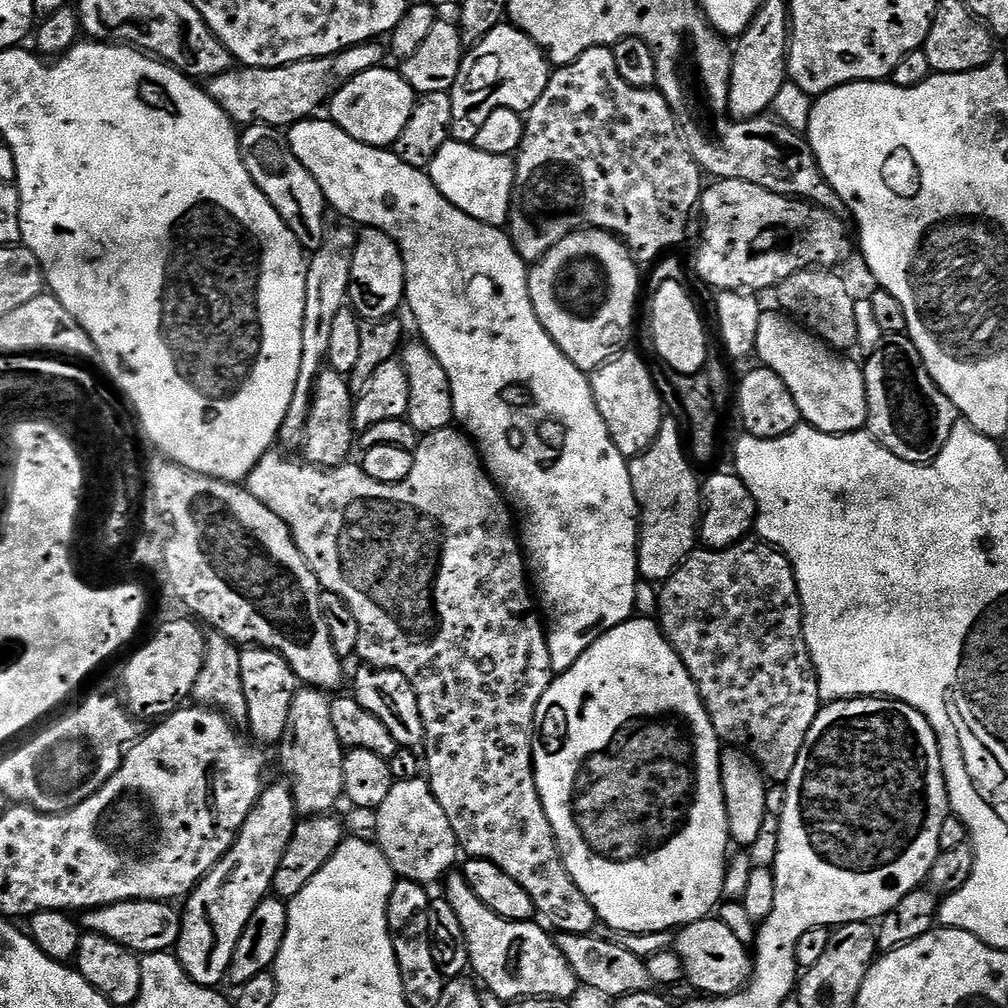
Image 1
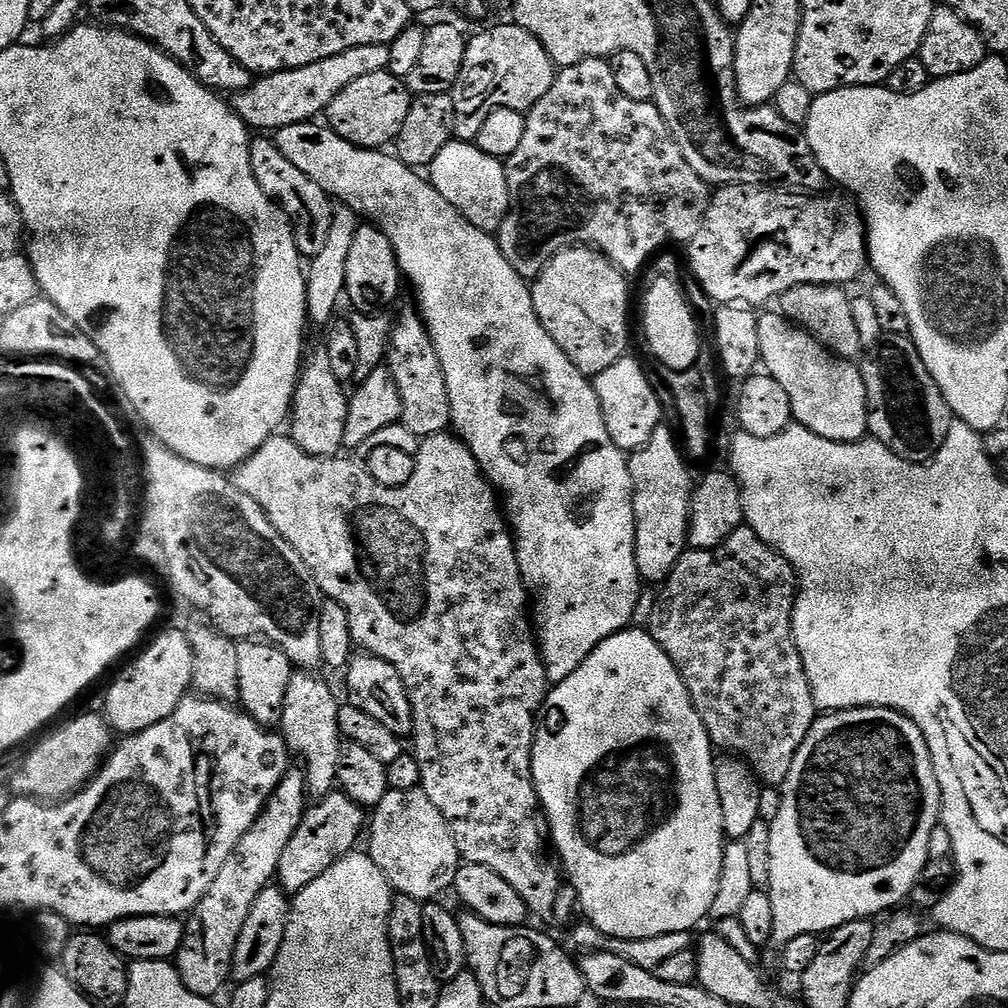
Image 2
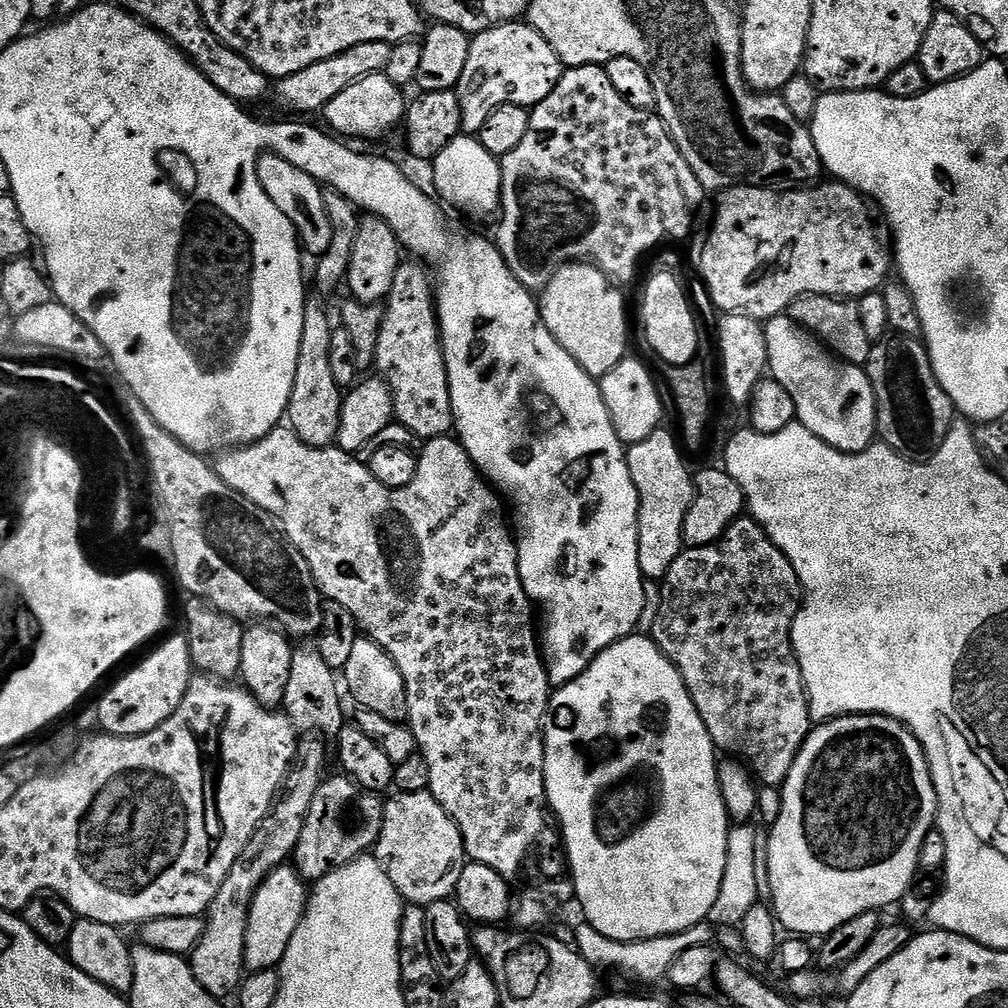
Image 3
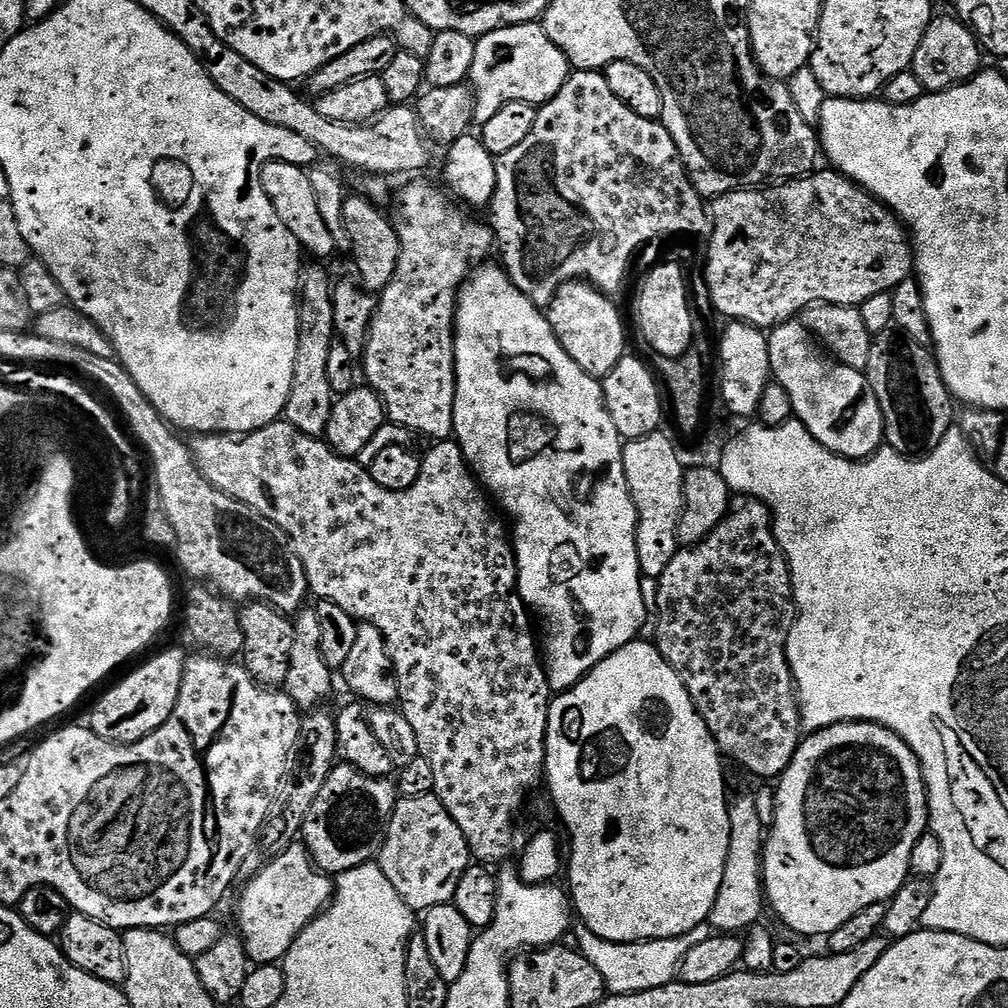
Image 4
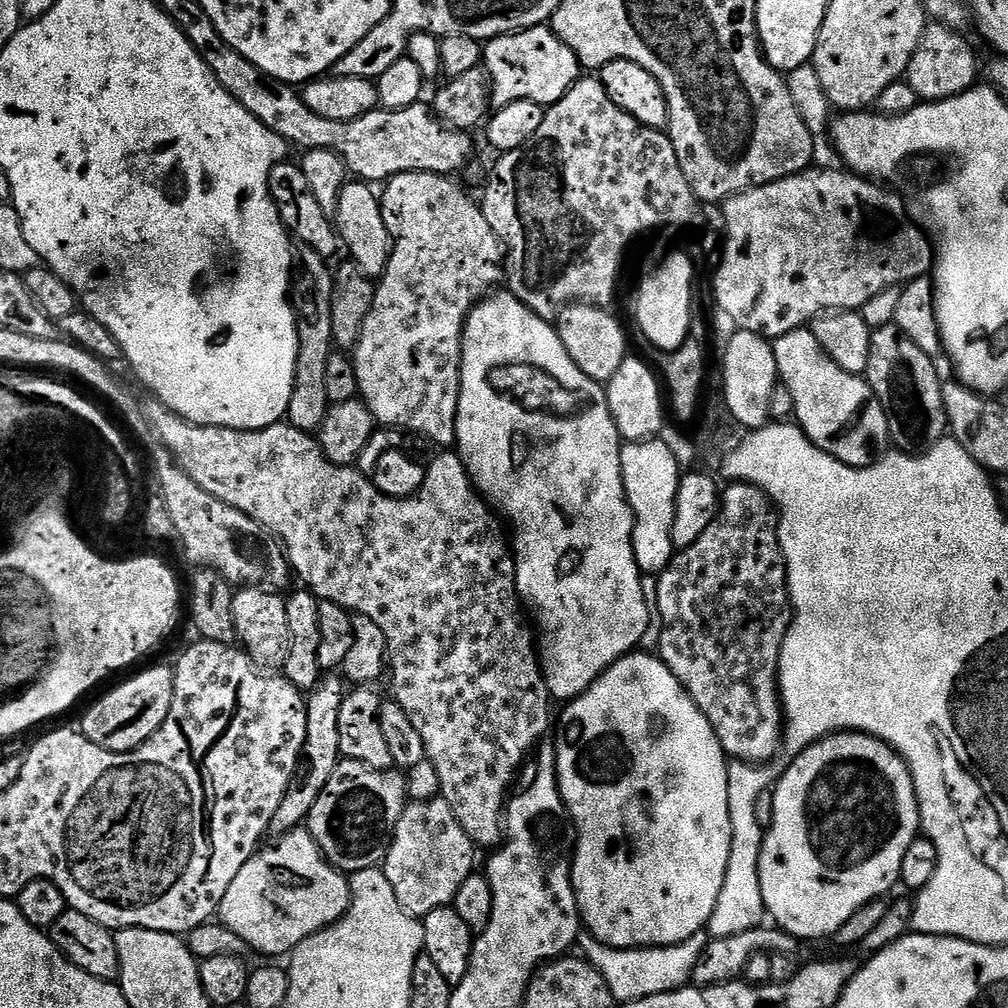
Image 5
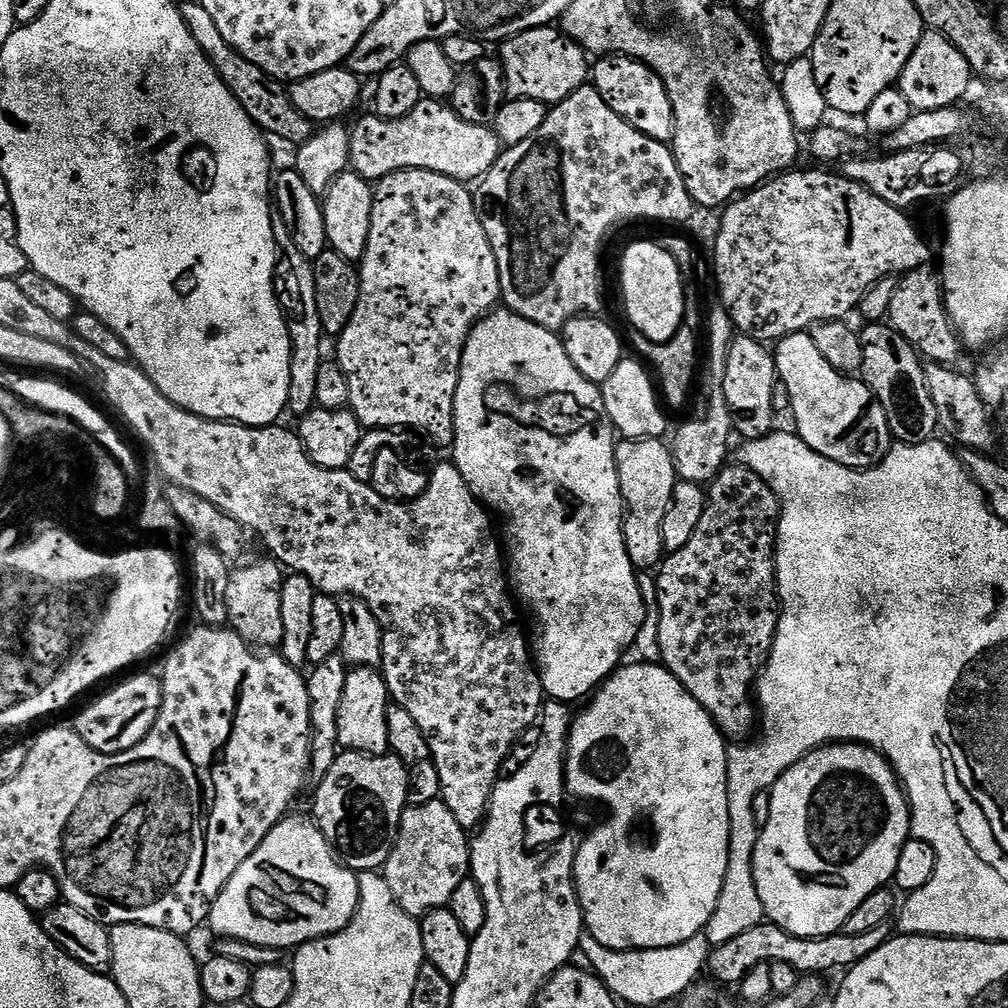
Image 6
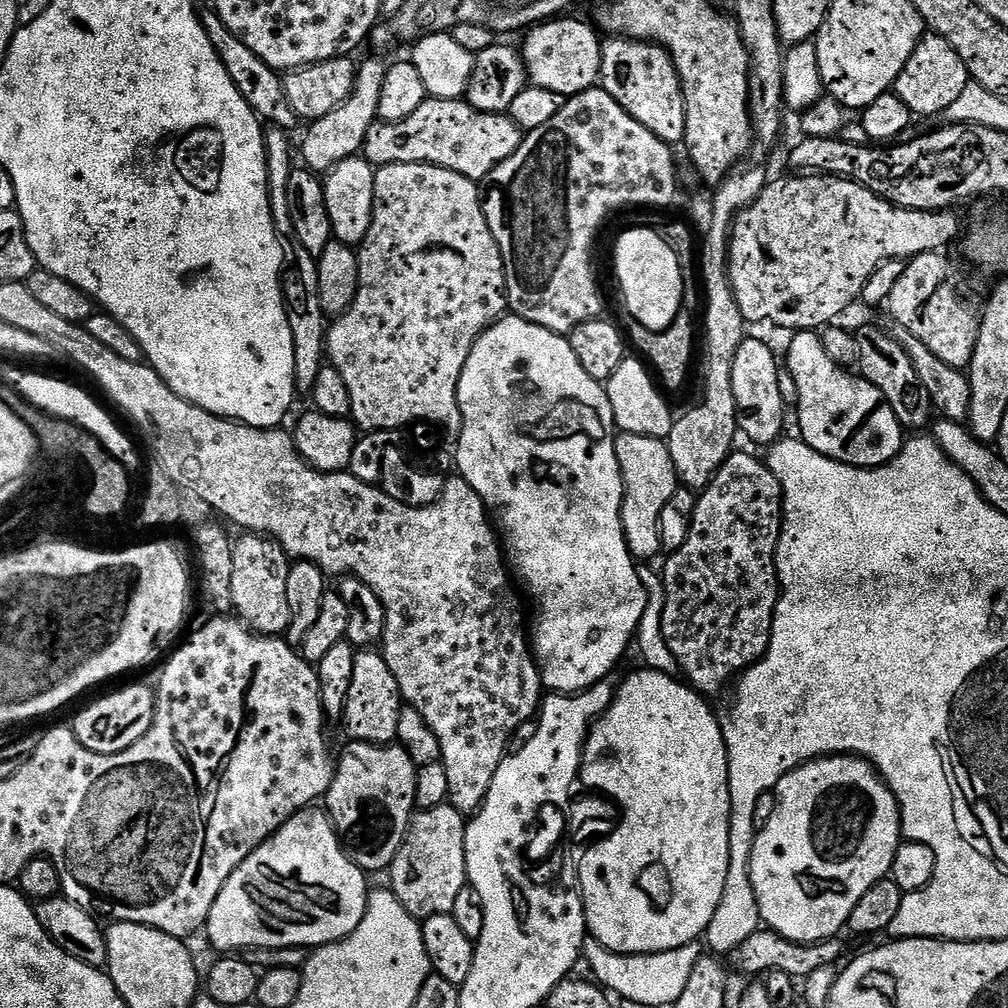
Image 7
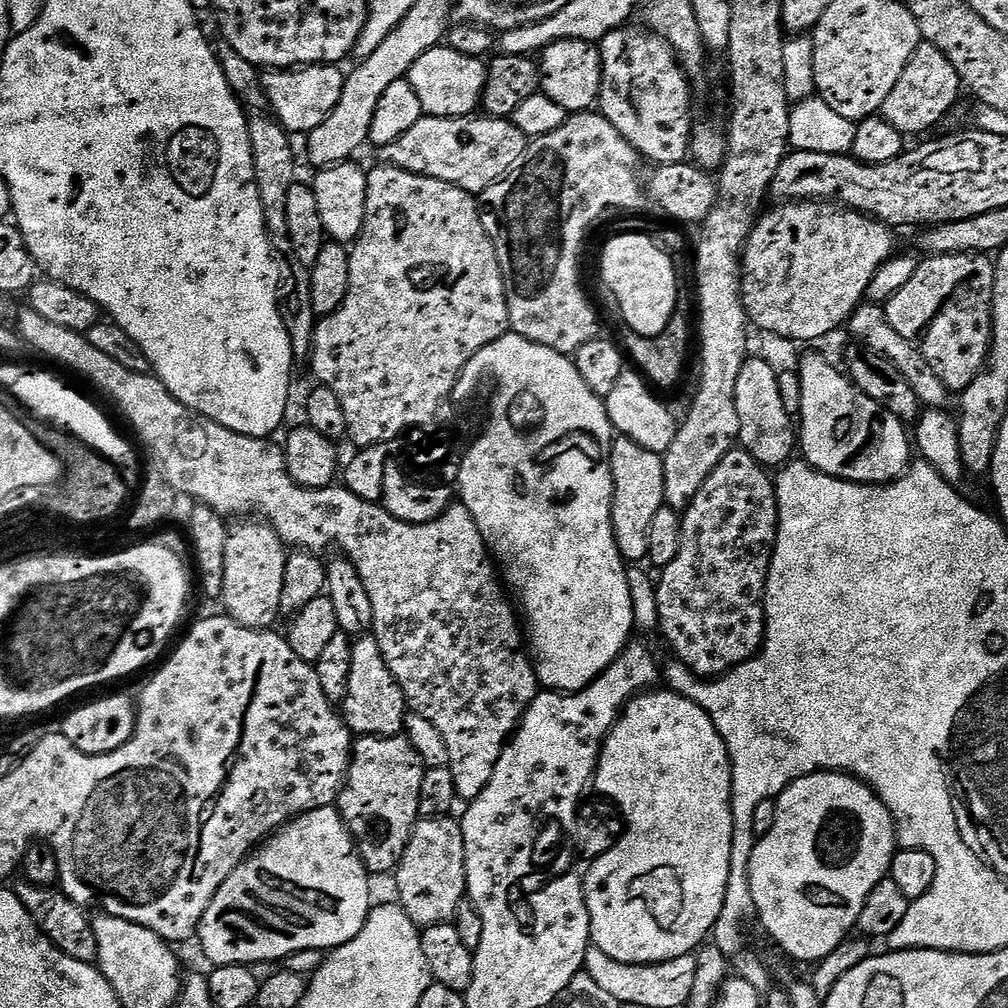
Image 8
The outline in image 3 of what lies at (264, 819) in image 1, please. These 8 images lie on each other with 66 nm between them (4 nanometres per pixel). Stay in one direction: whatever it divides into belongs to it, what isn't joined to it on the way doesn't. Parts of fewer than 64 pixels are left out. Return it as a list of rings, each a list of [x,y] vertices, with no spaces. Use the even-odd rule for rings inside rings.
[[[304,734],[299,737],[298,755],[294,767],[286,777],[286,791],[275,801],[272,811],[258,826],[246,850],[242,850],[238,862],[234,862],[230,874],[226,874],[222,890],[218,890],[214,902],[207,910],[204,933],[197,942],[196,949],[190,954],[190,963],[194,978],[198,978],[202,990],[206,990],[214,997],[225,998],[224,996],[230,995],[231,992],[233,995],[246,975],[244,947],[248,911],[262,882],[274,869],[287,861],[284,860],[287,856],[289,859],[295,853],[298,838],[302,838],[302,826],[306,826],[310,802],[314,802],[314,794],[318,794],[318,786],[326,776],[323,743],[325,744],[325,741],[316,734]]]

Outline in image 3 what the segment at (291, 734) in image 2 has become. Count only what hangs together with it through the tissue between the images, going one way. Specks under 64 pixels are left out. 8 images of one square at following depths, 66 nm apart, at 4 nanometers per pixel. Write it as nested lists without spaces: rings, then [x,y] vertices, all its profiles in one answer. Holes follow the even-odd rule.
[[[304,642],[293,647],[290,662],[290,682],[286,682],[283,711],[300,734],[319,734],[324,738],[335,738],[344,729],[346,717],[340,705],[342,688],[338,683],[337,669],[326,666],[326,658],[322,658],[319,647]],[[336,680],[337,684],[336,685]],[[340,687],[340,688],[339,688]]]

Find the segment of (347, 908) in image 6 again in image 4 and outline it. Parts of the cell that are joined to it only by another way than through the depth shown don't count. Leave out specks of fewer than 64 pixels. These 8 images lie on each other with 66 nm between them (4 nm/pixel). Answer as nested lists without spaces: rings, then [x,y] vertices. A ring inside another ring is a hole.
[[[292,843],[282,854],[271,857],[265,864],[268,865],[245,886],[244,893],[240,896],[240,905],[236,908],[236,920],[240,923],[238,935],[244,941],[244,949],[253,965],[283,961],[290,946],[294,946],[298,934],[302,934],[309,922],[328,907],[328,901],[331,900],[334,891],[333,877],[321,872],[312,863],[312,857],[303,843]]]

